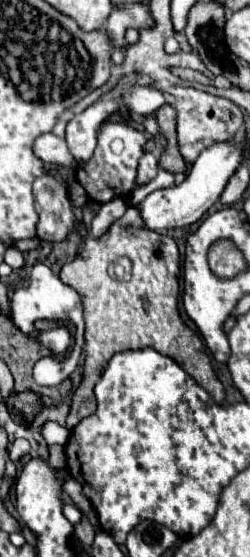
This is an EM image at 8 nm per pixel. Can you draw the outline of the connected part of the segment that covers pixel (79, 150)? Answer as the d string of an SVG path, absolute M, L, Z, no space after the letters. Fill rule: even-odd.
M108 95L106 99L100 99L98 103L84 109L80 115L74 115L72 121L68 121L66 143L68 143L68 149L72 151L76 161L84 163L86 159L90 159L90 155L98 143L100 125L118 107L120 107L118 95Z

